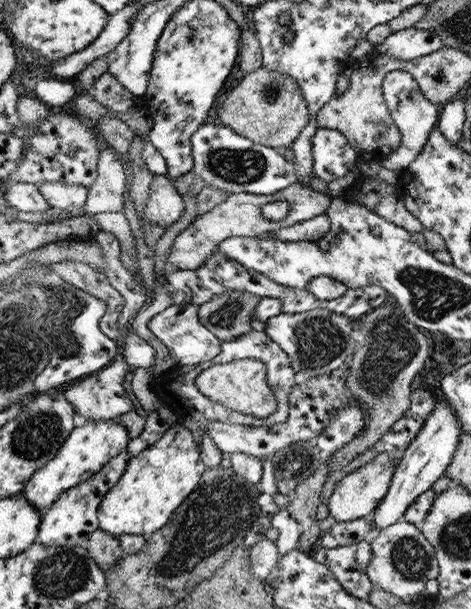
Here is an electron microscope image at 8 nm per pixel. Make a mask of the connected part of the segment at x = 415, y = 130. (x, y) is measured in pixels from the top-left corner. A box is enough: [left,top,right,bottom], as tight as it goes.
[382,69,441,172]

